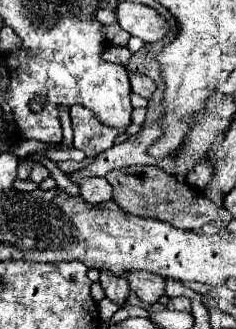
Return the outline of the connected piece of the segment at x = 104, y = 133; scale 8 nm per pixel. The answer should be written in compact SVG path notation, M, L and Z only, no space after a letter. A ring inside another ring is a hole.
M81 105L71 107L71 121L73 121L73 129L75 129L73 145L77 149L85 151L87 157L95 157L101 151L109 149L113 145L113 139L117 135L125 133L125 129L105 127L103 123L97 121L97 117L93 115L91 109L81 107ZM107 143L109 143L109 147L107 147Z

